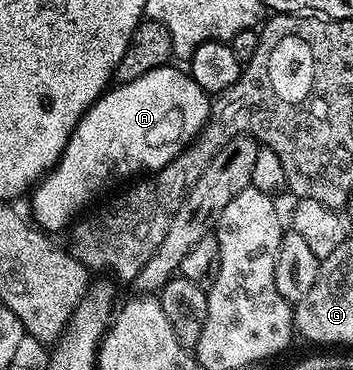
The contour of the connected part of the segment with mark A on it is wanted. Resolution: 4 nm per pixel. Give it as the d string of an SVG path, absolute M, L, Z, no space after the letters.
M166 64L154 71L146 71L146 75L141 75L130 83L109 88L103 97L98 98L80 116L80 122L62 151L60 162L40 178L30 193L31 220L45 233L56 235L59 229L67 230L81 212L79 209L95 193L102 192L111 177L128 177L140 168L155 171L166 167L166 163L178 156L200 132L208 118L210 95L205 89L198 87L198 83L194 83L194 79L189 77L183 68L172 68L171 64Z

